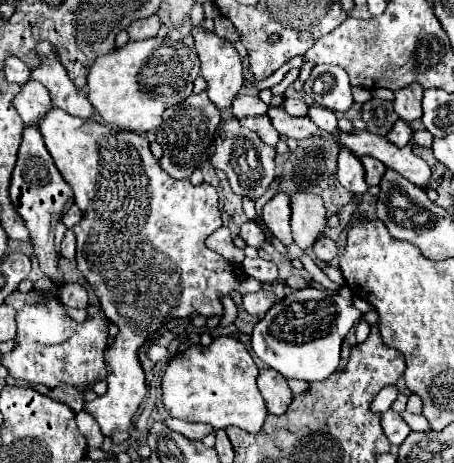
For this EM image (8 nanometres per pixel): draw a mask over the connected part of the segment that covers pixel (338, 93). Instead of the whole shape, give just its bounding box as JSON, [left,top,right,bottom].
[303,64,353,112]

